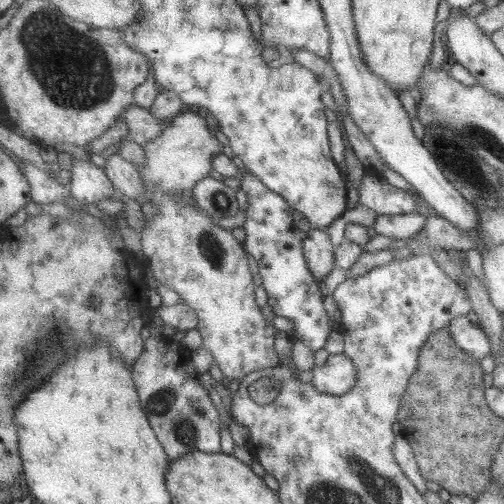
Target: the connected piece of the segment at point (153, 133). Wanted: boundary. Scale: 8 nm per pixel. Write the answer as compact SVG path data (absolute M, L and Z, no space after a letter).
M135 104L129 106L122 117L125 124L129 126L129 135L121 141L127 140L146 145L161 135L166 126L166 123L157 118L150 109Z

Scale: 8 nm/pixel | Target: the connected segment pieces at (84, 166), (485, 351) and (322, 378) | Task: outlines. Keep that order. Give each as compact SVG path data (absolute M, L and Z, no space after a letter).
M74 160L70 185L73 199L83 204L97 204L103 198L117 198L117 189L104 168L91 161Z
M459 316L451 321L449 326L451 337L456 340L458 346L470 356L478 360L491 354L491 342L483 327L477 326L467 316Z
M345 353L331 354L327 364L317 365L312 369L311 383L319 391L343 396L351 392L359 380L355 363Z

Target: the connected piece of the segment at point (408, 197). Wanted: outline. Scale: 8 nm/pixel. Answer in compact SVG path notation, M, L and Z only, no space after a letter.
M363 178L359 201L383 216L416 213L419 208L413 193L399 191L387 184L384 178Z

